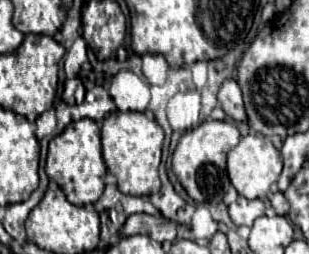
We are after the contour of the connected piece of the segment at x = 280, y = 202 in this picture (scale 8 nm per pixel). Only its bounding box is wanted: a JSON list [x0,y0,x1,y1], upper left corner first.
[270,190,288,216]

